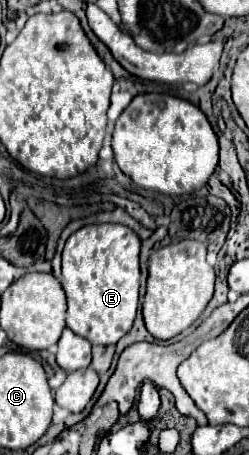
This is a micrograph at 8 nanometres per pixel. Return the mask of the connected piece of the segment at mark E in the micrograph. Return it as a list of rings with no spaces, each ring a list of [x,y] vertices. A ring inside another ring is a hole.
[[[90,224],[76,230],[62,252],[62,288],[68,300],[66,326],[78,336],[84,336],[92,344],[116,344],[136,318],[140,298],[140,236],[124,224]]]

